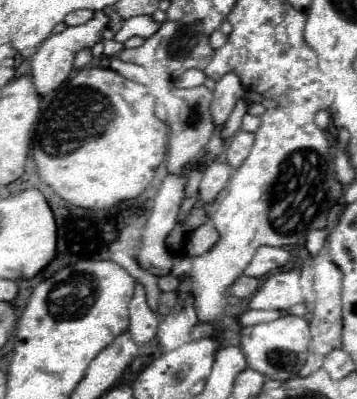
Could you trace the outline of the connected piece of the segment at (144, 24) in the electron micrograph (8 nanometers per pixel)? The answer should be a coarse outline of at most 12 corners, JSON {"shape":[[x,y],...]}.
{"shape":[[130,17],[114,39],[148,39],[160,25],[152,17]]}

